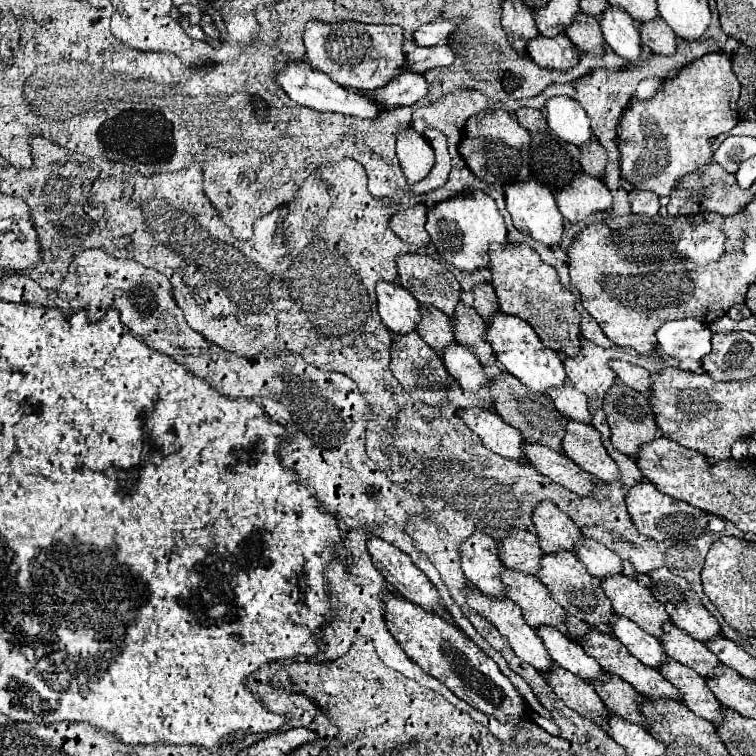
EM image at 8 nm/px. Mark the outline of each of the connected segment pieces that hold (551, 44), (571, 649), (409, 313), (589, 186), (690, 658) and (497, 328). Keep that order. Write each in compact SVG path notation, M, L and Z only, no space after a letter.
M559 34L555 38L537 36L527 44L527 52L531 60L547 70L561 70L567 72L579 64L579 50L569 42L565 34Z
M541 626L537 632L543 638L543 644L547 646L551 658L559 666L563 666L565 670L569 670L575 676L585 678L585 680L603 680L607 676L607 672L601 670L599 662L595 662L595 658L591 658L583 650L581 644L569 640L559 630L549 628L549 626Z
M379 282L377 304L379 304L379 316L383 324L393 334L403 336L419 328L419 320L421 320L419 302L401 286Z
M579 174L575 182L555 196L555 200L559 212L571 224L579 224L597 212L611 210L613 206L613 196L607 186L589 174Z
M665 626L667 632L661 638L663 648L667 650L667 656L689 666L703 678L709 678L711 672L721 666L719 658L707 650L707 646L695 638L691 638L687 632L675 628L675 626Z
M497 312L493 316L491 326L487 328L487 340L491 342L497 360L509 370L509 374L513 374L517 380L521 380L529 390L543 394L549 388L561 388L567 384L565 366L563 366L559 354L551 348L545 348L539 342L539 336L535 334L535 330L525 320Z

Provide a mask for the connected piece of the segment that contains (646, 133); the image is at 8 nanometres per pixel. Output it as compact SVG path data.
M713 52L691 62L675 78L665 80L651 100L629 104L617 136L621 176L639 190L669 196L681 176L699 170L711 160L711 138L727 134L739 122L739 90L741 84L729 56Z

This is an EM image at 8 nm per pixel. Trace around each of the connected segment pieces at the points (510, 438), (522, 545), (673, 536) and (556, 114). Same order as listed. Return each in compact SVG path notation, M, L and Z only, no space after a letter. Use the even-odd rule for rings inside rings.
M471 408L461 412L461 416L465 418L467 426L475 434L479 434L479 438L489 450L497 452L503 458L511 458L513 462L527 464L527 458L523 454L523 446L525 446L523 436L519 434L519 430L505 424L495 412L483 408Z
M519 530L499 542L499 556L507 568L535 576L541 566L543 550L535 534Z
M647 480L629 490L627 510L629 510L631 520L635 522L637 530L657 542L661 542L661 540L691 540L691 538L701 536L707 530L707 516L709 514L705 510L699 510L683 500L677 500L677 498L671 498L671 496L659 492Z
M555 96L547 100L545 118L549 128L569 144L583 148L593 138L591 120L579 102L567 96Z

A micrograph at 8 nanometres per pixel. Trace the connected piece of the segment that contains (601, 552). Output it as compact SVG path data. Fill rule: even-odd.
M581 538L575 544L577 552L575 556L585 564L589 574L595 574L597 578L609 578L609 576L621 576L623 574L623 562L621 558L605 548L603 544L591 540L591 538Z

